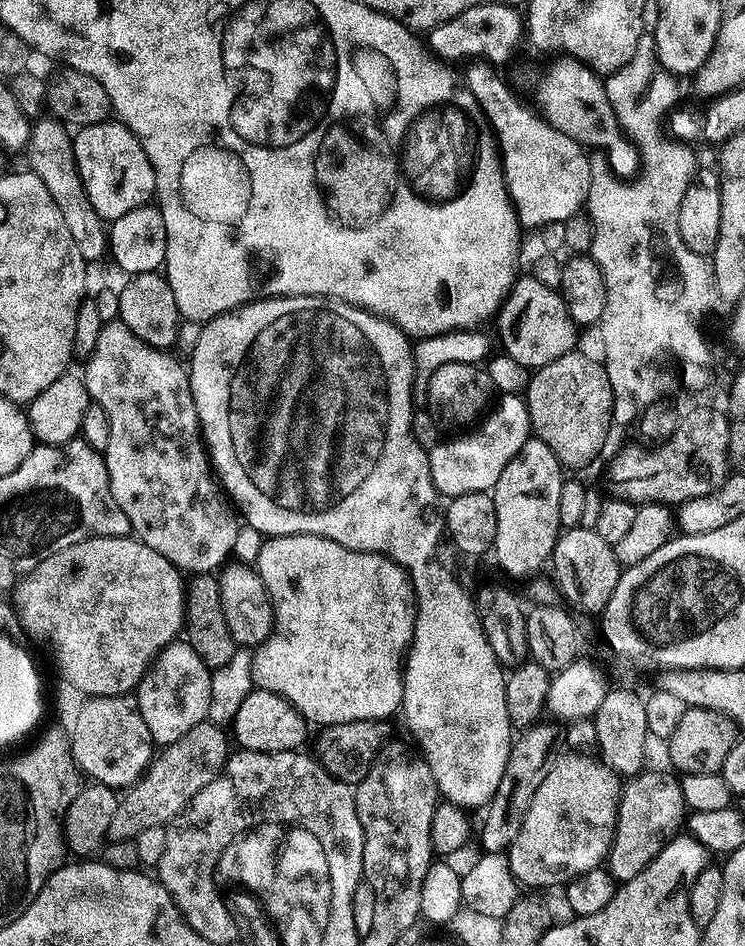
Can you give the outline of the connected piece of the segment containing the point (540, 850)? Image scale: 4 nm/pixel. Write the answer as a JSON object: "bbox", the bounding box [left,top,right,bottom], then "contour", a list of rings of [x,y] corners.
{"bbox":[506,752,621,890],"contour":[[[580,752],[553,759],[518,836],[506,849],[508,868],[516,884],[552,890],[601,867],[615,840],[621,793],[621,777],[603,759],[595,760]]]}

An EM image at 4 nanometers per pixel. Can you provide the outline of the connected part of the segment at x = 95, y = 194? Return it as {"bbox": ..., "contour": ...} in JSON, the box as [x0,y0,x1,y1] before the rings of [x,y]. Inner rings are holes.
{"bbox":[72,118,155,221],"contour":[[[109,118],[79,129],[72,136],[72,144],[86,196],[103,221],[122,218],[122,214],[155,197],[154,166],[150,166],[150,158],[146,158],[146,150],[142,150],[138,138],[119,120]]]}

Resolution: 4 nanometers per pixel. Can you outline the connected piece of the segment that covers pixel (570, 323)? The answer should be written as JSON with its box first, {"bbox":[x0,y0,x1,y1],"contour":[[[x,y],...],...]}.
{"bbox":[498,275,578,370],"contour":[[[521,275],[501,304],[498,313],[503,351],[516,362],[535,370],[577,347],[578,325],[568,313],[568,303],[555,288],[536,280],[532,275]]]}

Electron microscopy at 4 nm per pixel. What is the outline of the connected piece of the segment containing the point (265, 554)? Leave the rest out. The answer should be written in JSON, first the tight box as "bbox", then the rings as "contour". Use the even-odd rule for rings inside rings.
{"bbox":[252,534,416,726],"contour":[[[294,534],[293,536],[273,536],[265,539],[254,565],[260,573],[262,582],[272,600],[272,632],[252,652],[252,683],[262,690],[270,690],[286,698],[304,715],[312,726],[327,726],[342,722],[359,720],[387,721],[401,711],[404,703],[404,661],[408,645],[412,642],[414,622],[416,621],[416,592],[412,589],[412,578],[401,564],[395,564],[389,556],[380,556],[377,552],[359,552],[350,550],[330,538],[314,534]]]}

